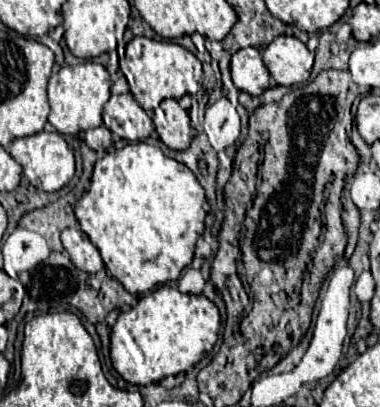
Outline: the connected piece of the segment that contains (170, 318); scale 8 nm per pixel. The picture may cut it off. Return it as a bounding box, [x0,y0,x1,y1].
[110,286,220,387]

